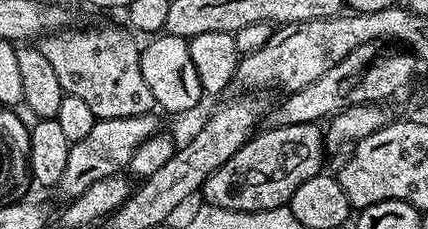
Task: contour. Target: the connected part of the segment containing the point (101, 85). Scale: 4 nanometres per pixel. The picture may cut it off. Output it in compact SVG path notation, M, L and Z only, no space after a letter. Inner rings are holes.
M127 28L74 29L47 33L36 48L56 70L63 94L80 99L92 110L95 119L120 119L151 112L155 108L152 91L146 89L139 59L141 46Z

